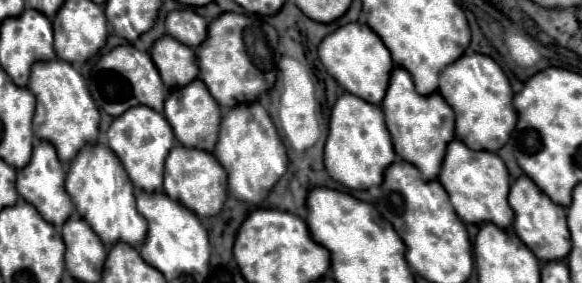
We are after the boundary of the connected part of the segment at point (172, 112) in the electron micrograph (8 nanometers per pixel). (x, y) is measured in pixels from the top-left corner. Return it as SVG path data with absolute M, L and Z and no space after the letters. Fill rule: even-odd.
M195 79L187 87L175 89L165 101L163 115L171 123L173 133L183 147L199 147L201 151L213 151L215 139L219 135L221 107L215 103L203 81Z

